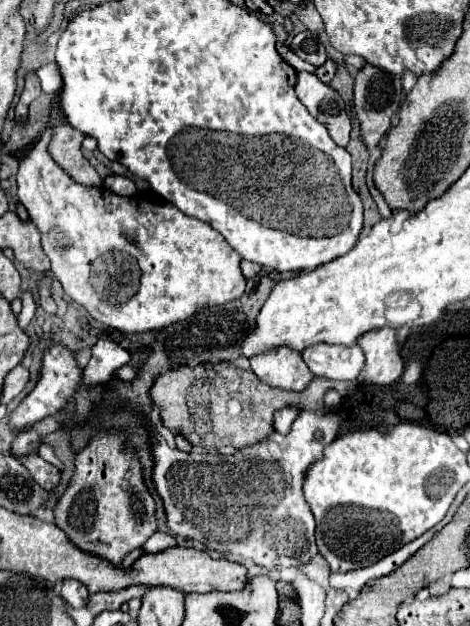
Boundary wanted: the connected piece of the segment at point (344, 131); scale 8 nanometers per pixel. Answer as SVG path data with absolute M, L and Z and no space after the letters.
M298 72L296 96L308 108L308 112L326 126L330 138L338 146L346 146L350 138L350 118L346 116L346 106L338 92L328 84L318 82L310 72Z

